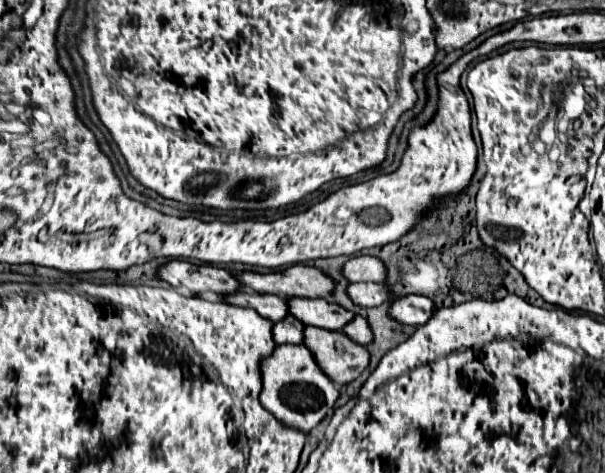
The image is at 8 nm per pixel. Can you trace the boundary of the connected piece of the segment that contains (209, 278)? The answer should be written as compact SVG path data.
M172 260L166 266L162 266L160 280L168 282L174 288L188 288L196 294L212 290L222 296L228 296L242 288L236 274L232 274L226 268L196 266L196 264L180 262L180 260Z

